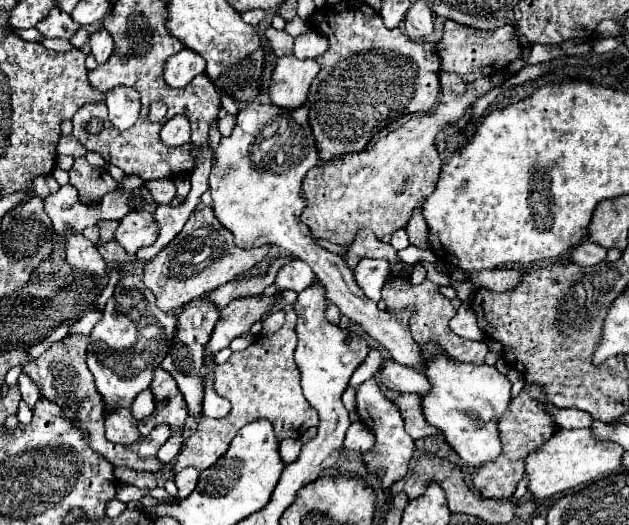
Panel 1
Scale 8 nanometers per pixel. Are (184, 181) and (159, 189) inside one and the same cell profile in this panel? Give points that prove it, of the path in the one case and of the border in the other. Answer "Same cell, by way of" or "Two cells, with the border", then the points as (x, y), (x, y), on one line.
Two cells, with the border (173, 177), (174, 184), (176, 185), (176, 196), (174, 196), (173, 199)

